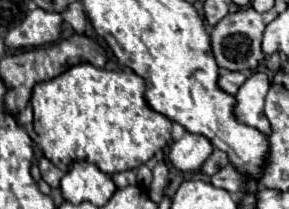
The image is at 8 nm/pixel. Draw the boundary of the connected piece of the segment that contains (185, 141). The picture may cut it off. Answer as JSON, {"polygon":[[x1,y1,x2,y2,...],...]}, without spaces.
{"polygon":[[186,132,178,142,170,146,168,160,176,170,194,172,204,164,204,160,212,154,212,150,214,148,208,142,208,138]]}

